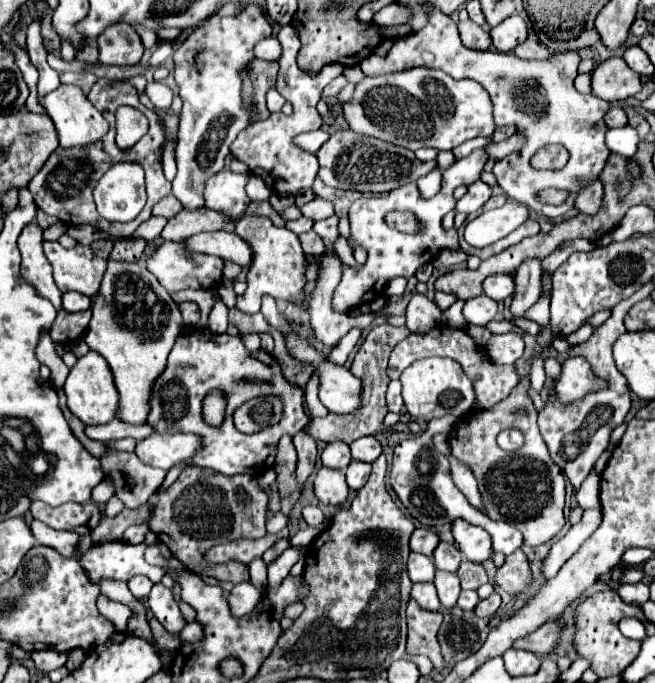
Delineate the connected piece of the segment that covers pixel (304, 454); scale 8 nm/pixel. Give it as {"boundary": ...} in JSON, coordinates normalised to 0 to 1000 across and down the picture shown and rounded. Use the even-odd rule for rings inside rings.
{"boundary":[[[463,631],[447,640],[447,649],[453,654],[453,710],[463,716],[463,707],[472,701],[481,684],[484,672],[484,649],[478,640],[466,637]]]}

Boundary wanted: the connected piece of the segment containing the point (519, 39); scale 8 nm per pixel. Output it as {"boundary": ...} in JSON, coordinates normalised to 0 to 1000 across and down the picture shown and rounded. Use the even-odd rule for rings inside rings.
{"boundary":[[[780,22],[774,31],[750,42],[753,69],[765,78],[783,78],[783,72],[805,57],[805,37],[792,22]]]}

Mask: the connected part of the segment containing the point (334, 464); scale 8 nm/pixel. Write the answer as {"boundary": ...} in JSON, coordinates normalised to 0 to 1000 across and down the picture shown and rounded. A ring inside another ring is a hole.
{"boundary":[[[502,649],[490,663],[490,675],[502,687],[515,687],[515,690],[530,687],[530,681],[536,678],[533,652],[530,649]]]}

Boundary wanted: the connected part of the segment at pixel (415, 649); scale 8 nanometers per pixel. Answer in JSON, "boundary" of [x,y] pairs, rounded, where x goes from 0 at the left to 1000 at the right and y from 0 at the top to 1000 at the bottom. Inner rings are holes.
{"boundary":[[[627,877],[621,886],[621,915],[624,915],[621,956],[652,959],[664,977],[676,977],[673,950],[667,941],[667,924],[673,909],[676,909],[673,898],[649,895],[637,886],[634,877]]]}

